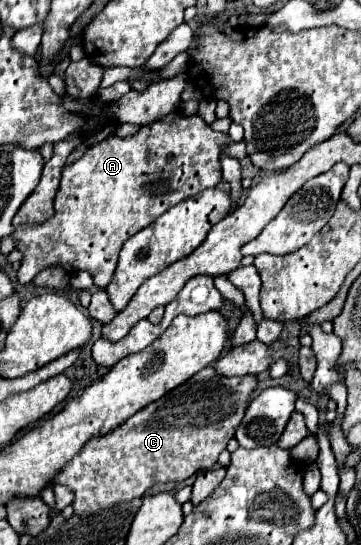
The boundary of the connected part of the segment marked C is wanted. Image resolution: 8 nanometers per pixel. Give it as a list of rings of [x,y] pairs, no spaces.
[[[207,366],[195,376],[191,376],[185,384],[173,388],[169,394],[141,408],[137,414],[115,426],[105,436],[93,436],[89,442],[85,442],[85,446],[73,456],[73,460],[69,460],[53,476],[51,484],[67,486],[73,492],[73,510],[77,516],[93,516],[105,508],[113,508],[121,502],[129,502],[133,498],[143,496],[155,482],[183,482],[199,470],[209,470],[217,464],[219,454],[233,438],[255,386],[255,376],[225,378],[217,376],[213,366]]]

